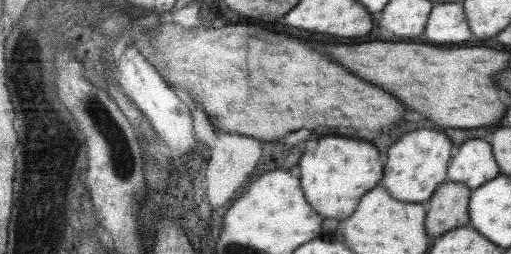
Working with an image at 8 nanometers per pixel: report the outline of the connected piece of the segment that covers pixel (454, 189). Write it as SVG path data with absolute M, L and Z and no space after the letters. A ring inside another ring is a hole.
M457 182L438 184L428 200L429 208L425 216L427 234L441 236L447 230L467 224L467 200L471 191L472 189Z

